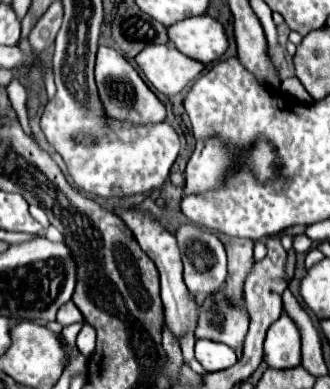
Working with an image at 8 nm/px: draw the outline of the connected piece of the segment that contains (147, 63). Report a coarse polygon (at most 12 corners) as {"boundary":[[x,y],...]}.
{"boundary":[[172,44],[146,46],[134,60],[166,96],[184,90],[204,64]]}

